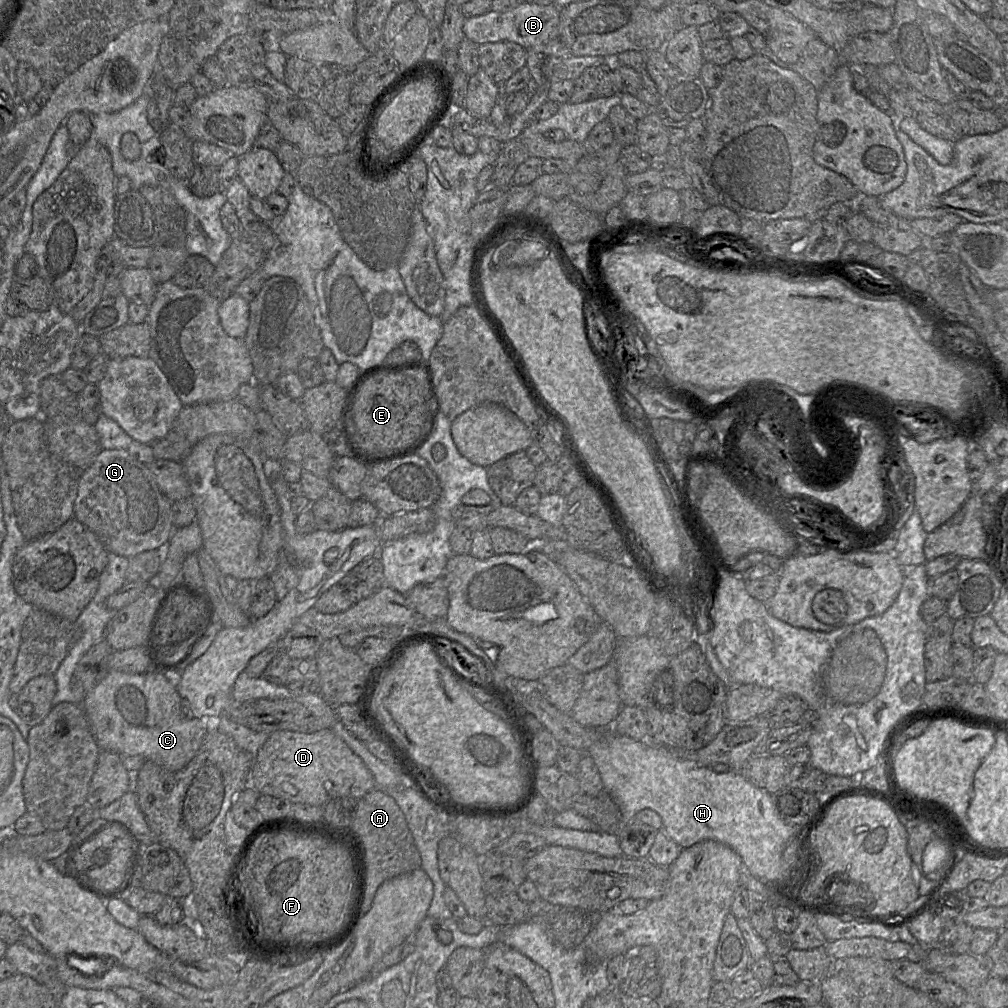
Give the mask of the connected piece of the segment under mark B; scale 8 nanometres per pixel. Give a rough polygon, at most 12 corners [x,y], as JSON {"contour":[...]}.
{"contour":[[520,1],[507,12],[466,18],[478,45],[528,50],[558,37],[560,8]]}

